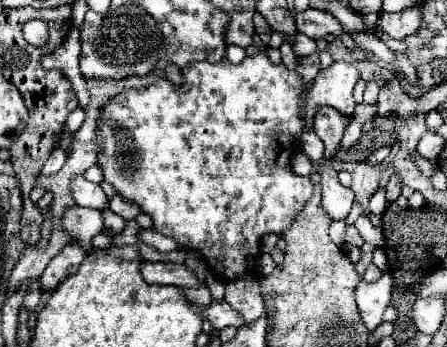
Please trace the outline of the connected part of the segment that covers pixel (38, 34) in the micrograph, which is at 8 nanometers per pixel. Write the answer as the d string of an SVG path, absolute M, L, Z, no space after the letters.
M31 20L25 24L23 28L23 36L25 40L29 40L33 46L43 46L47 40L47 30L43 28L41 20Z

